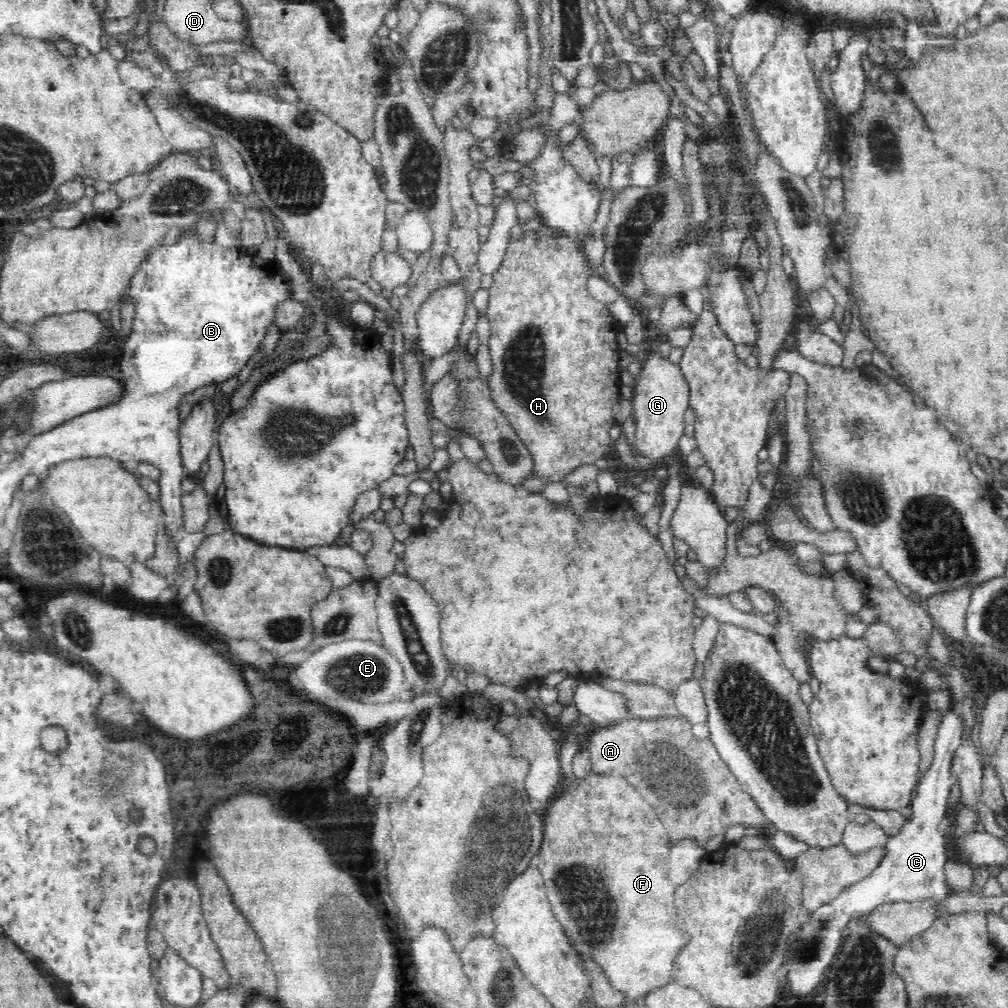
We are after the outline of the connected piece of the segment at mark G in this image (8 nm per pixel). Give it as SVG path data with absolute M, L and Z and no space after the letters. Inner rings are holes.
M660 351L650 354L634 382L631 406L635 422L632 446L638 458L660 460L678 450L678 440L684 436L684 412L689 407L689 388L678 364L663 358Z

